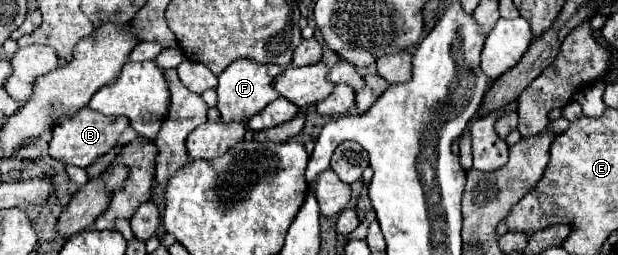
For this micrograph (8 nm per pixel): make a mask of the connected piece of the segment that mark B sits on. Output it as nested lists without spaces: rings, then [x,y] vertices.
[[[86,106],[86,108],[82,108],[82,112],[76,112],[74,116],[62,116],[62,120],[58,122],[58,128],[54,128],[54,132],[52,132],[50,156],[60,162],[66,162],[66,164],[86,168],[96,158],[100,158],[108,150],[112,150],[118,144],[118,138],[126,128],[128,128],[128,120],[124,116],[110,118],[110,116],[94,112],[92,108]]]

